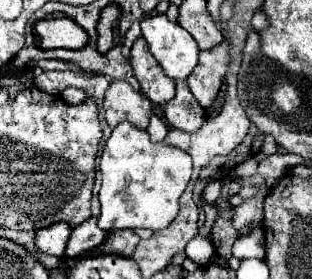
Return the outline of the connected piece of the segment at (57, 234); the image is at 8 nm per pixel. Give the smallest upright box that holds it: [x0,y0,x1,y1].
[35,222,71,256]

